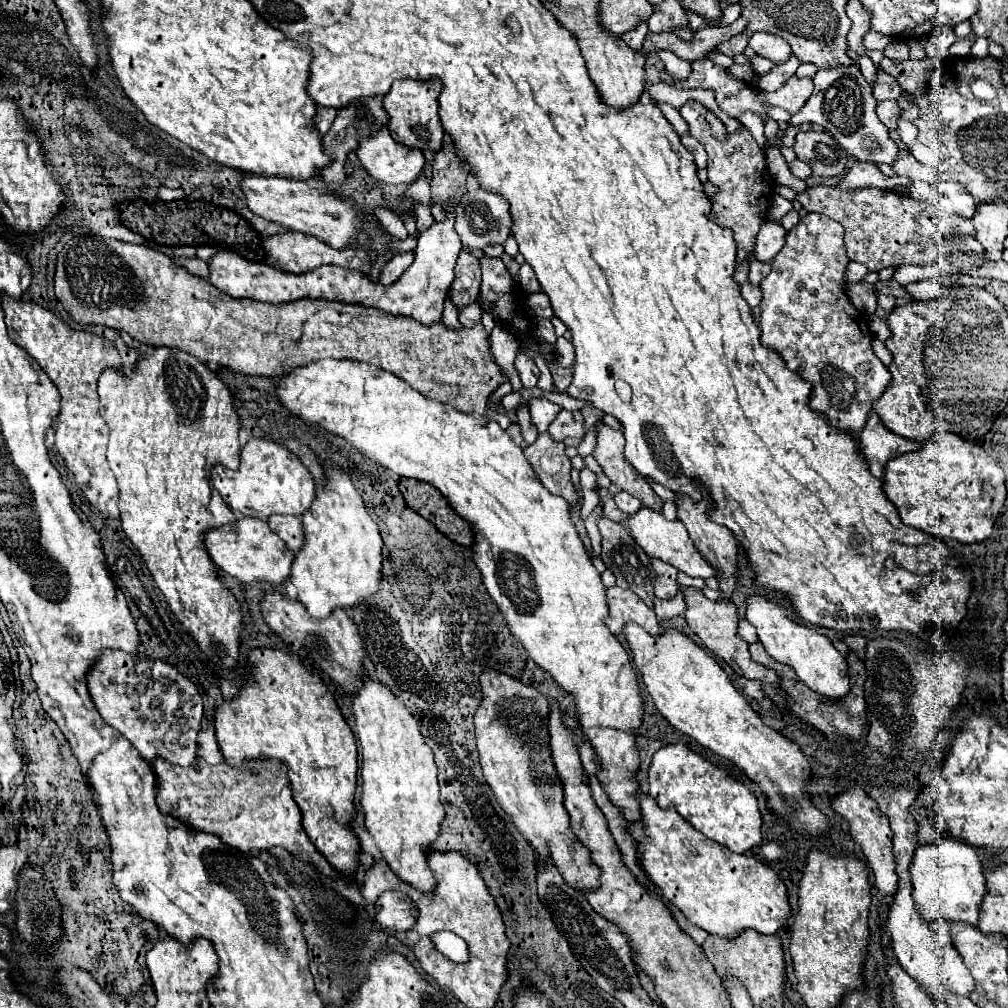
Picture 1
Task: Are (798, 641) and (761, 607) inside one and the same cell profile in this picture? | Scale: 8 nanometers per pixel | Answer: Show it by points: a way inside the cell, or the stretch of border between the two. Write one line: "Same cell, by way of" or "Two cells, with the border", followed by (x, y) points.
Same cell, by way of (794, 640), (785, 629)

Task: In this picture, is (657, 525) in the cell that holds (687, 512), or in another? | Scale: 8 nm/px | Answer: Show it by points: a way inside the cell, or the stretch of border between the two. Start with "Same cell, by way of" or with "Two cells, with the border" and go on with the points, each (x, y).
Two cells, with the border (679, 519), (681, 523), (684, 523), (690, 538), (694, 541), (694, 546), (715, 568), (716, 575)

